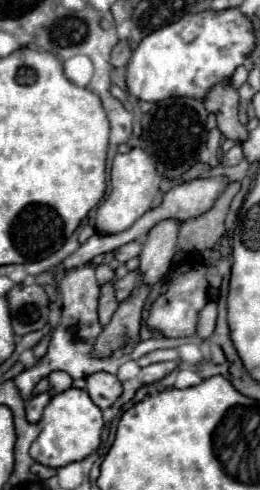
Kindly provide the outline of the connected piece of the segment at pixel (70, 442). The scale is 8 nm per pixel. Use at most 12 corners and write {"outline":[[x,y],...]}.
{"outline":[[86,390],[54,394],[30,456],[60,468],[100,446]]}

